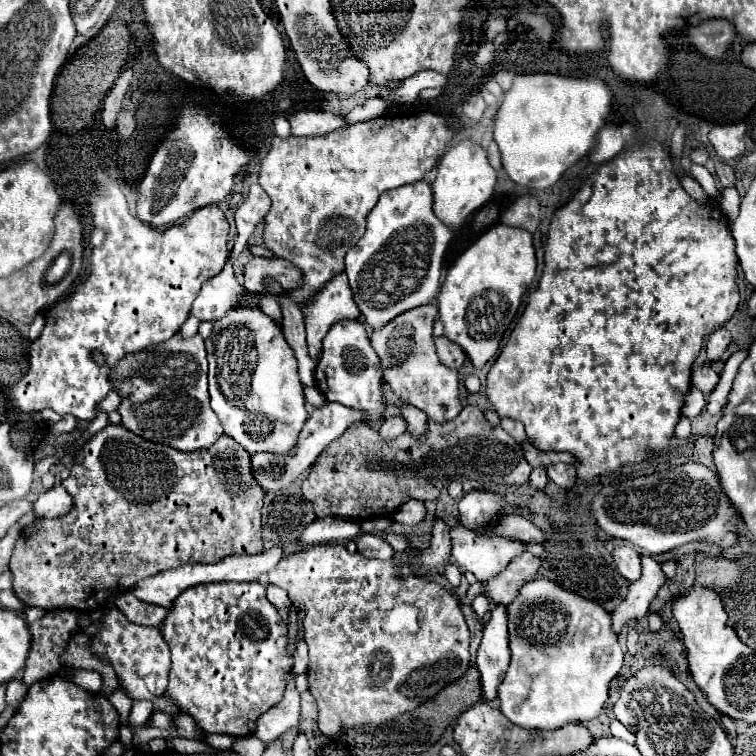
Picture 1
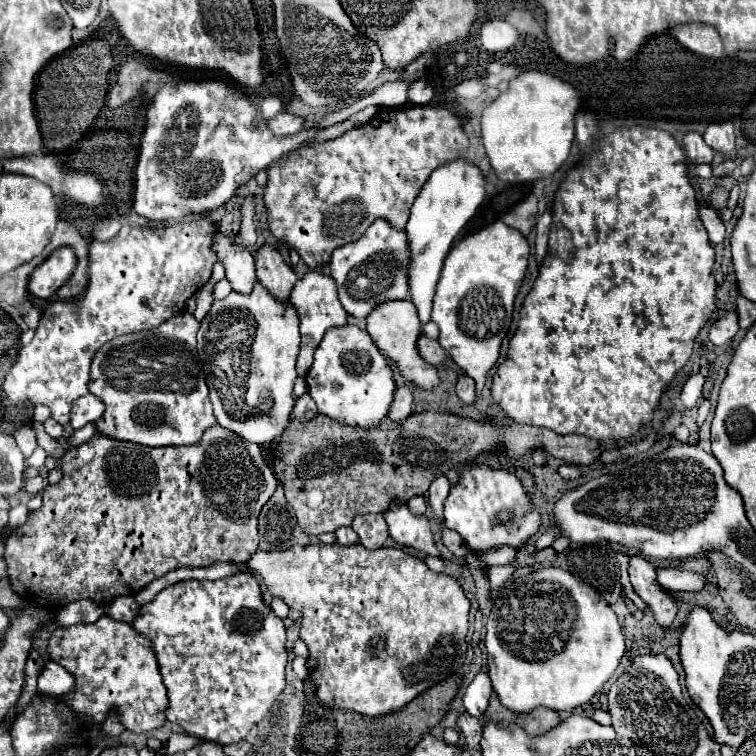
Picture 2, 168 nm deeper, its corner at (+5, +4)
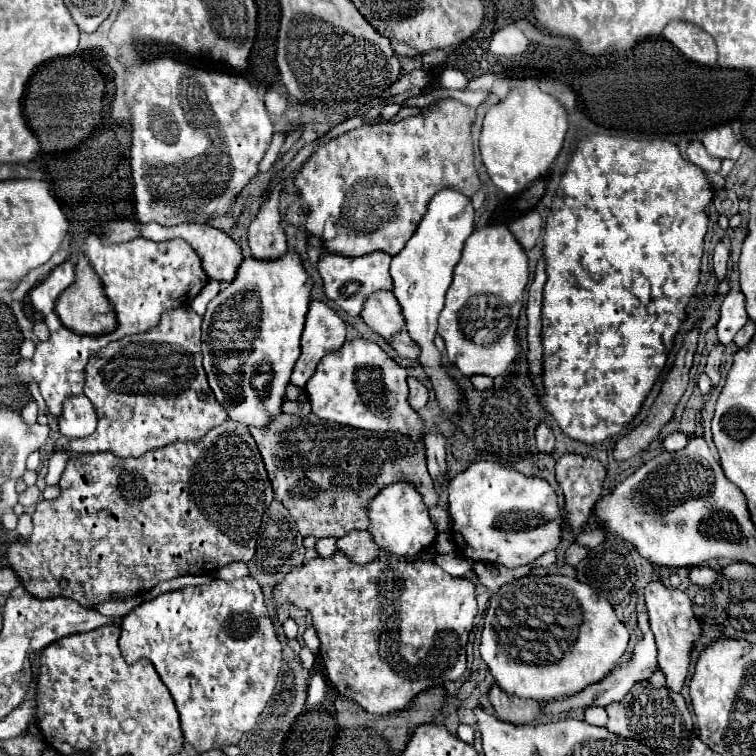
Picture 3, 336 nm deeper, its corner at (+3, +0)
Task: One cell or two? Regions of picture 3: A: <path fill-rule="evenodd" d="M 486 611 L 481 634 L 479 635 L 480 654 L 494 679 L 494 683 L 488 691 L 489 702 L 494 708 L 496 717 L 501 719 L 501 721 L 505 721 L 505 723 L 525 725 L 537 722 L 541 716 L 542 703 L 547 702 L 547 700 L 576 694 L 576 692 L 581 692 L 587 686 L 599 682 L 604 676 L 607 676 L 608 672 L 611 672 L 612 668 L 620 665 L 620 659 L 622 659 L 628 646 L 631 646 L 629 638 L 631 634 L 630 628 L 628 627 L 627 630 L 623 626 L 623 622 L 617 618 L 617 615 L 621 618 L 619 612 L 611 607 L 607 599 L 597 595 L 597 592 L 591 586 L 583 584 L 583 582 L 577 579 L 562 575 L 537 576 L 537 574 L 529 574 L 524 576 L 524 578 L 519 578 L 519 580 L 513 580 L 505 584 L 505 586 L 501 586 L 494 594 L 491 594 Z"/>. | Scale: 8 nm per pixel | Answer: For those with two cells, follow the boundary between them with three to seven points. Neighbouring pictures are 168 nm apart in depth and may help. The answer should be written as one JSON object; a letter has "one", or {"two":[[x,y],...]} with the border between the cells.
{"A":{"two":[[494,683],[511,694],[536,699],[541,703]]}}

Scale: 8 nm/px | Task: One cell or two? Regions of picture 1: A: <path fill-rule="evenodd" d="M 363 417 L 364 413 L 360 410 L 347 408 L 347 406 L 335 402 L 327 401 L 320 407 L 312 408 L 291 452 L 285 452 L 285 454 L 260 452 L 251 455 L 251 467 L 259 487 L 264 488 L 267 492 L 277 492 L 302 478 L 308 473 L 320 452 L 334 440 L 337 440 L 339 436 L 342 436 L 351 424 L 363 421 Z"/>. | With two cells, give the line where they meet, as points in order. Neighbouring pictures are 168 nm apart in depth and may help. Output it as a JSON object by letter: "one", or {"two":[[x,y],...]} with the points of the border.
{"A":"one"}

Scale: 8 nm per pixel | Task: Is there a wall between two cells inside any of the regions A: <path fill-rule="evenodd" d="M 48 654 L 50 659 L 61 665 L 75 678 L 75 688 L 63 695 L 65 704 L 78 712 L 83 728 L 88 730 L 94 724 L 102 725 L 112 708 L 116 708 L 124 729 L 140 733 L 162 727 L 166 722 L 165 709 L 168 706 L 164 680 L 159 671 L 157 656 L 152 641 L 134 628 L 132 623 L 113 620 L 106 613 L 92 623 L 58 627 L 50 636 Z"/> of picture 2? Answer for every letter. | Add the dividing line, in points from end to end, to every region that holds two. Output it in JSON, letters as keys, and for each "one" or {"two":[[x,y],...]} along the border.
{"A":"one"}

